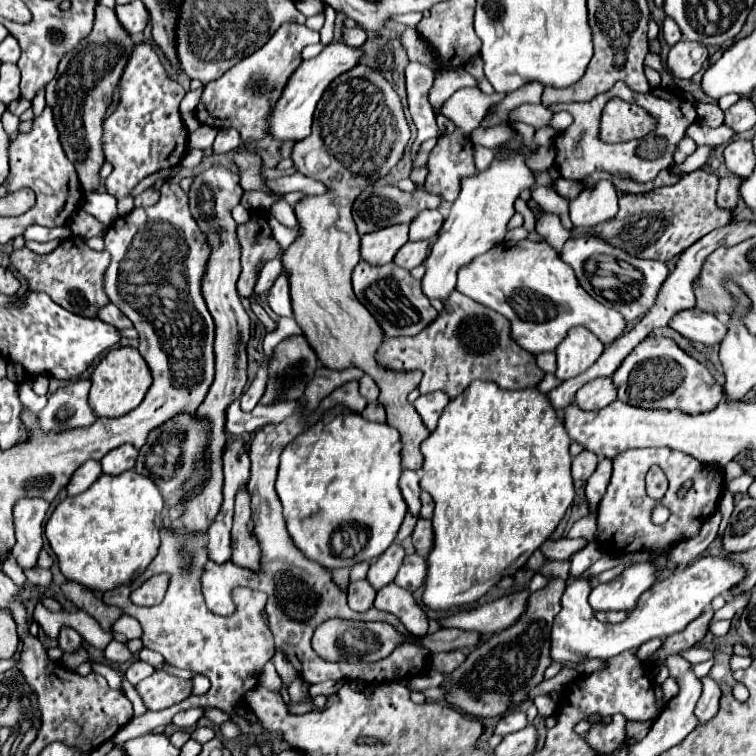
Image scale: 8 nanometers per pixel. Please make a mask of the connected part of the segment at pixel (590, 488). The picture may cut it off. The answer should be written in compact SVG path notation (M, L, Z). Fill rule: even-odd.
M605 457L599 461L595 473L589 477L589 481L585 485L585 493L587 493L587 501L589 501L591 509L595 509L599 505L601 497L605 495L609 479L611 479L611 471L613 471L613 461Z

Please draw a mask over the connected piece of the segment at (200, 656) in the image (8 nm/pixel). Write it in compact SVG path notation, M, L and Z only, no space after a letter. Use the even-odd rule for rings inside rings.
M177 527L175 533L171 531L161 531L161 547L157 557L151 561L151 565L147 567L147 571L143 575L139 575L133 583L129 583L127 587L115 587L111 591L105 593L105 603L107 605L117 605L121 607L127 615L135 617L141 627L143 627L143 645L161 653L163 659L169 665L181 667L181 669L189 669L189 671L197 671L205 677L209 677L211 681L211 689L207 695L203 697L189 697L185 701L181 701L179 705L173 705L169 709L163 711L149 711L143 717L133 719L127 727L123 727L115 737L113 743L125 743L133 737L145 735L147 731L159 727L159 725L169 725L173 715L191 707L217 707L223 709L225 713L229 713L233 717L233 721L241 727L243 735L247 737L257 737L261 733L265 733L263 725L249 725L245 719L235 717L233 715L233 707L239 705L239 699L245 697L245 693L249 689L253 689L253 685L257 685L257 677L263 669L263 665L273 657L275 653L275 643L273 643L273 633L269 631L265 619L263 619L263 609L267 603L267 595L259 593L259 591L251 591L247 587L239 587L233 591L233 599L237 603L235 615L231 615L231 619L221 619L219 615L211 613L203 601L201 595L201 569L207 561L207 553L205 553L205 541L207 537L201 537L199 533L185 533L183 527ZM157 573L169 573L171 581L169 581L169 589L165 599L155 605L155 607L139 607L133 605L129 601L129 595L135 587L139 587L143 581L147 581L151 575Z

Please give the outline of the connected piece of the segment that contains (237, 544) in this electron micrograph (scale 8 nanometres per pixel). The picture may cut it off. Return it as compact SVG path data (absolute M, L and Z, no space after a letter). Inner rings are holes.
M245 487L239 489L235 497L233 515L233 557L235 565L259 567L261 565L261 547L253 535L251 519L251 495Z

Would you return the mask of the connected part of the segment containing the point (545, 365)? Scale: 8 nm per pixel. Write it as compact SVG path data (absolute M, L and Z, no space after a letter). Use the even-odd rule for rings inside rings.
M539 353L539 355L537 355L537 365L539 365L545 373L555 373L555 369L557 369L555 353Z

